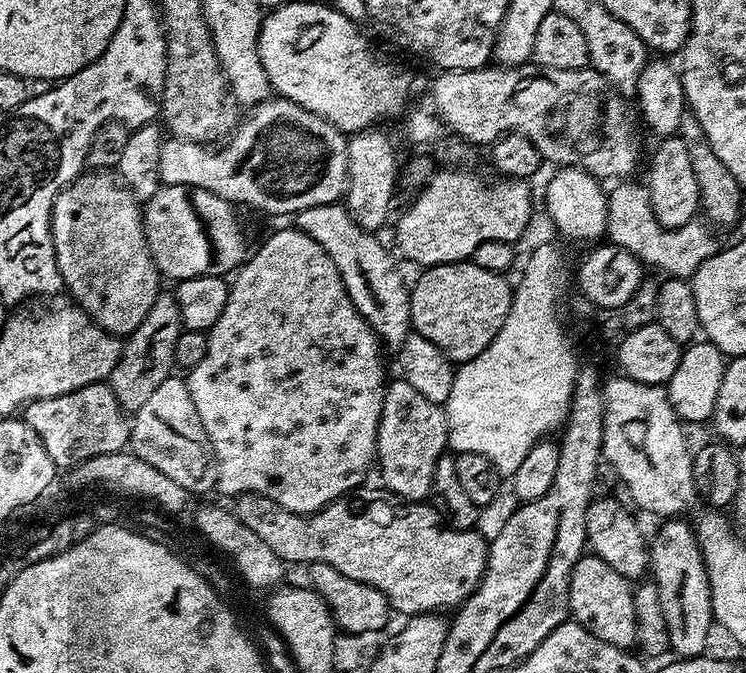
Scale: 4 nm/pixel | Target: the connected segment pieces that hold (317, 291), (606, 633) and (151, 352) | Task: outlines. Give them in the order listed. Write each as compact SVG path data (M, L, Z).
M295 226L289 228L280 228L256 253L253 251L251 255L245 259L235 273L236 281L231 281L228 290L228 301L226 302L226 310L222 310L222 318L218 318L218 322L214 322L214 326L209 330L208 345L206 346L206 358L202 358L202 362L198 362L198 366L190 369L186 376L186 383L190 390L190 398L194 398L194 406L198 409L198 418L202 418L202 426L206 430L206 434L210 438L210 446L216 455L216 467L218 475L216 477L216 488L224 496L232 496L231 498L239 497L241 494L255 494L265 496L275 502L279 508L285 508L287 512L298 512L301 514L311 514L319 512L321 508L325 508L328 504L333 504L334 501L347 497L347 492L352 492L360 484L360 475L367 470L368 467L373 467L374 457L376 456L376 431L380 428L380 415L384 406L384 393L386 391L386 379L384 380L384 364L380 361L380 352L382 353L382 345L373 332L370 325L364 321L359 312L356 311L354 302L350 298L350 294L346 290L346 286L340 277L340 271L334 266L334 262L326 254L326 250L318 242L314 242L314 238L310 238L305 232L300 231Z
M585 554L575 564L571 572L568 607L573 621L594 634L599 641L625 650L637 643L638 620L633 587L600 556Z
M159 293L149 314L146 314L146 318L132 333L129 333L119 362L115 364L108 379L109 388L125 413L135 414L142 409L147 399L158 390L158 386L173 373L174 347L181 331L180 311L175 297L171 293Z

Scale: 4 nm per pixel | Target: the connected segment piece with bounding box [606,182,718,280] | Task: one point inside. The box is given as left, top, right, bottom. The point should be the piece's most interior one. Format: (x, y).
(631, 224)

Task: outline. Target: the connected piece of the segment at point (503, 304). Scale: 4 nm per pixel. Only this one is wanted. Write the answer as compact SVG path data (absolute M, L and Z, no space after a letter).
M471 262L459 264L434 264L423 269L420 281L410 288L412 302L412 327L415 335L434 342L444 351L445 356L457 365L468 364L477 360L480 355L494 342L494 338L502 330L502 326L508 321L508 315L512 310L513 285L508 285L507 275L482 270L482 266Z

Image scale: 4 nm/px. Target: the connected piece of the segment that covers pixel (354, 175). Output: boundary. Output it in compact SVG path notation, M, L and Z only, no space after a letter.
M365 130L353 135L348 142L348 186L346 207L359 228L373 234L388 220L392 212L392 199L396 196L398 184L398 164L396 168L396 148L392 140L380 130Z

